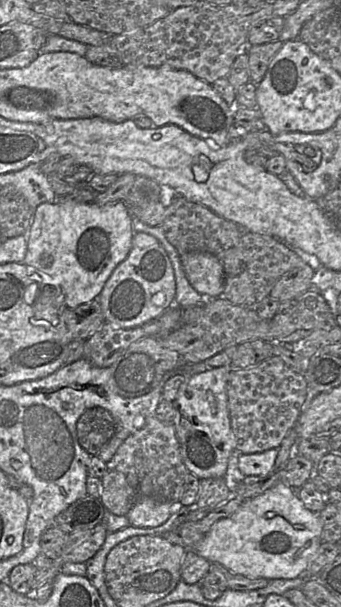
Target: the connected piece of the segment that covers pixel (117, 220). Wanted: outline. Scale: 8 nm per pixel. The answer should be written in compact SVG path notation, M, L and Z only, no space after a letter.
M94 202L41 203L33 213L27 232L27 253L23 263L42 272L43 279L35 273L29 277L39 286L52 287L57 292L59 306L75 309L81 304L98 299L113 270L127 258L134 233L131 211L124 202L106 205Z

